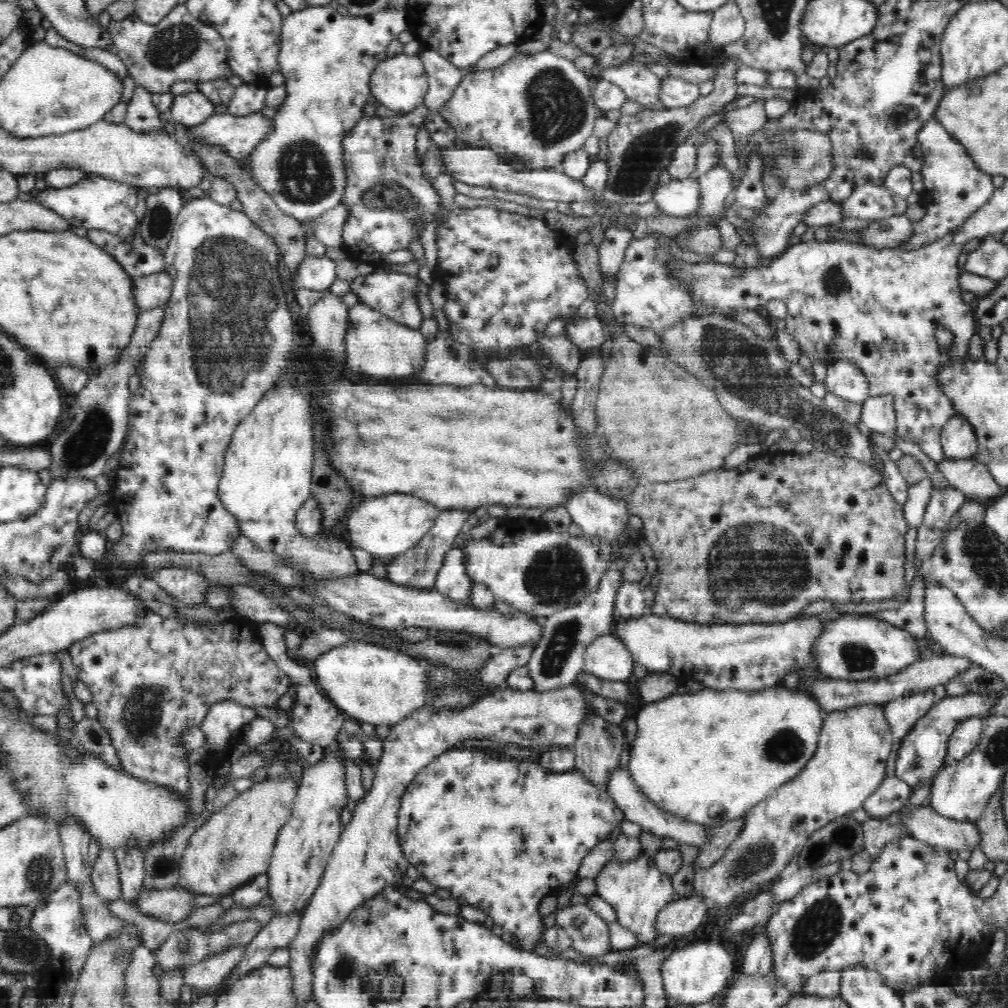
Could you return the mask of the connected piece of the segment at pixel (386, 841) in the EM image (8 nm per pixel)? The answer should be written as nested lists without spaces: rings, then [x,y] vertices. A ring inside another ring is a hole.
[[[572,684],[570,686],[561,687],[560,689],[549,690],[549,692],[538,693],[534,692],[534,689],[522,692],[522,691],[514,691],[508,687],[498,688],[498,690],[492,692],[492,694],[488,694],[485,697],[482,697],[480,700],[476,702],[470,703],[465,707],[454,707],[453,709],[446,709],[446,707],[442,707],[441,709],[436,709],[436,707],[432,707],[428,702],[426,702],[424,708],[416,710],[416,712],[410,714],[410,716],[402,722],[398,722],[398,726],[394,726],[393,729],[390,730],[390,734],[386,736],[386,740],[383,741],[383,751],[378,761],[378,764],[374,766],[375,777],[373,779],[372,788],[370,788],[370,792],[365,794],[364,798],[360,801],[360,804],[355,806],[355,809],[352,813],[352,822],[349,822],[344,828],[344,832],[342,832],[340,840],[338,844],[333,848],[332,854],[330,855],[328,865],[326,866],[326,871],[322,876],[322,880],[318,885],[318,888],[314,891],[314,896],[310,898],[310,902],[307,902],[306,910],[303,910],[302,920],[300,920],[298,926],[298,934],[295,935],[289,944],[289,952],[290,952],[290,962],[288,967],[290,967],[291,980],[294,981],[294,998],[295,1004],[297,1004],[297,1000],[300,1002],[312,1001],[308,1000],[310,996],[312,996],[312,980],[313,980],[313,956],[314,953],[317,952],[317,947],[320,945],[321,938],[325,937],[326,933],[332,933],[333,930],[339,928],[339,926],[344,922],[350,913],[353,912],[354,909],[360,908],[360,906],[364,905],[366,901],[369,901],[370,898],[376,896],[381,892],[382,889],[385,889],[388,886],[395,886],[400,882],[400,876],[404,876],[407,870],[409,869],[409,860],[406,858],[406,855],[402,852],[400,842],[398,842],[397,835],[397,820],[398,820],[398,809],[402,800],[402,795],[406,792],[407,786],[413,782],[413,778],[420,772],[420,770],[424,769],[425,766],[428,766],[430,762],[432,762],[437,756],[444,754],[449,749],[452,749],[458,744],[458,742],[464,742],[470,738],[492,738],[494,740],[502,740],[502,742],[512,742],[512,744],[518,744],[518,746],[522,746],[522,748],[531,747],[532,751],[538,755],[540,753],[544,753],[545,750],[550,748],[574,748],[574,744],[578,739],[578,734],[581,733],[582,726],[589,721],[587,705],[585,702],[584,694],[582,694],[582,689],[579,688],[576,684]]]

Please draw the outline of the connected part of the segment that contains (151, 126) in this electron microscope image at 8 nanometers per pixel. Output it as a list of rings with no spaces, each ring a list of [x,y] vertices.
[[[136,85],[126,112],[125,126],[141,134],[168,134],[160,121],[160,113],[154,107],[153,94],[146,92],[142,85]]]

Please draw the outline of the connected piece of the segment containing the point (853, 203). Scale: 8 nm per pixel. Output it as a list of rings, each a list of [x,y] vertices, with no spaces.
[[[867,183],[856,188],[846,200],[841,201],[844,218],[859,217],[864,220],[882,220],[886,217],[897,217],[904,214],[908,202],[904,196],[890,191],[883,184],[881,186]]]

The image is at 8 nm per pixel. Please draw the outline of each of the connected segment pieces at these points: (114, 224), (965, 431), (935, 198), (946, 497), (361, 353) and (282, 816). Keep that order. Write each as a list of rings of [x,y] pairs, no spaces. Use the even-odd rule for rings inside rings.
[[[86,174],[84,182],[78,182],[70,188],[47,187],[39,192],[34,200],[64,217],[68,224],[85,228],[86,230],[105,230],[114,233],[114,236],[123,238],[123,242],[134,242],[140,220],[134,215],[134,208],[138,202],[139,189],[122,182],[115,182],[110,178],[96,177]]]
[[[956,412],[941,430],[941,443],[948,459],[970,458],[977,453],[978,441],[975,440],[974,429]]]
[[[934,118],[924,122],[924,128],[920,128],[918,143],[924,159],[924,166],[919,172],[924,179],[921,204],[926,213],[921,220],[912,222],[912,238],[900,246],[900,251],[917,250],[954,232],[971,214],[989,201],[996,189],[992,182],[993,176],[978,169],[964,146]]]
[[[950,486],[933,487],[928,504],[926,505],[922,525],[930,529],[947,527],[951,516],[962,506],[966,495]]]
[[[359,303],[349,308],[348,316],[350,327],[345,336],[345,355],[350,372],[380,384],[390,384],[392,380],[402,382],[416,378],[414,372],[418,368],[425,368],[426,338],[420,331],[395,324],[382,316],[382,313]]]
[[[290,773],[281,778],[266,777],[261,782],[255,782],[248,790],[237,793],[233,800],[207,818],[205,823],[194,831],[184,849],[180,860],[178,888],[186,889],[192,894],[210,894],[216,897],[231,894],[234,889],[248,884],[254,877],[266,874],[278,835],[293,813],[293,800],[296,798],[298,787]]]

